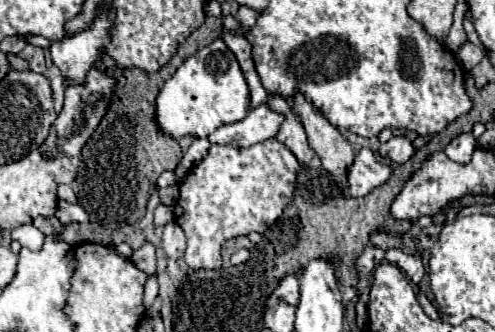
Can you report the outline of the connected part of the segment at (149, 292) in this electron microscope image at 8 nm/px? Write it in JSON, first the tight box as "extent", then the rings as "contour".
{"extent":[144,275,158,311],"contour":[[[152,275],[152,277],[148,279],[146,291],[144,291],[144,307],[146,307],[146,311],[152,307],[152,303],[154,303],[156,297],[158,297],[158,281],[156,281],[156,277]]]}

